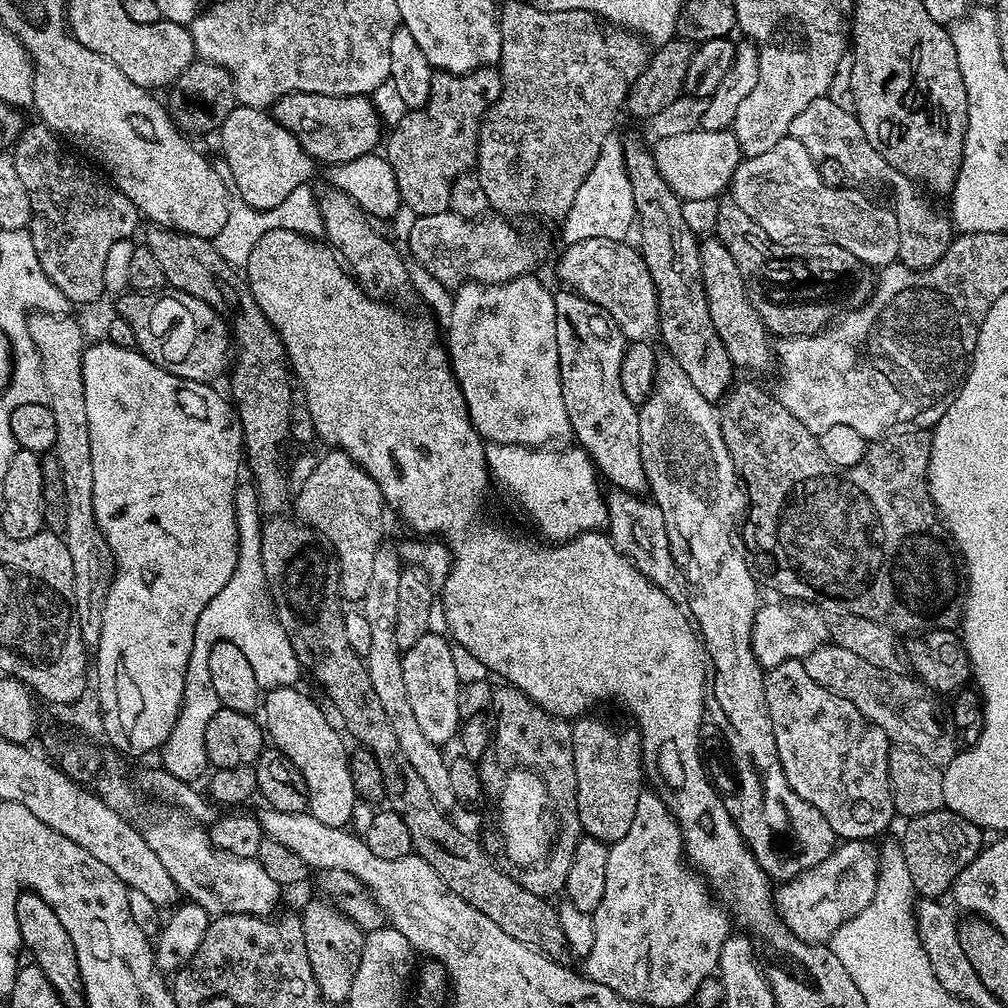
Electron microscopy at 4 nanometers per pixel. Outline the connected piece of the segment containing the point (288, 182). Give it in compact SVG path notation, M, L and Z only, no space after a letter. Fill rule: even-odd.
M237 105L218 129L219 136L229 179L253 211L277 208L294 190L305 187L318 169L317 161L265 109Z

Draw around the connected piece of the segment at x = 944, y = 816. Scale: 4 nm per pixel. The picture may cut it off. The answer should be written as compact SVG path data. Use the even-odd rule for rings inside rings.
M941 810L911 817L904 828L904 836L899 837L900 853L904 855L906 870L910 870L910 882L917 897L932 899L943 897L951 889L958 874L985 847L985 833L978 824L962 818L958 814Z

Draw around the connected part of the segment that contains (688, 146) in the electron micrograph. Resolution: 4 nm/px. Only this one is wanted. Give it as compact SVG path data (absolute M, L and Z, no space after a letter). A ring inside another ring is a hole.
M700 128L694 132L683 132L657 139L654 144L656 165L666 178L670 190L681 201L694 199L717 199L719 192L729 187L736 167L740 164L742 153L738 138L731 130L706 130Z

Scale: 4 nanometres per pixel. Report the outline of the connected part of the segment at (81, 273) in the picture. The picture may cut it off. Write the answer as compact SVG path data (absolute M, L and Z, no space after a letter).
M29 123L16 139L11 154L14 166L18 166L18 178L22 178L22 186L26 186L30 194L32 207L30 231L34 250L38 254L38 262L46 278L50 278L50 282L58 286L58 290L62 290L69 305L94 303L99 296L105 295L102 273L106 267L108 252L113 248L114 242L132 240L135 237L136 227L142 224L139 210L134 206L134 202L130 202L130 198L126 198L126 194L117 190L115 184L109 182L103 175L95 176L83 159L75 160L71 156L73 153L62 143L61 137L45 124Z

